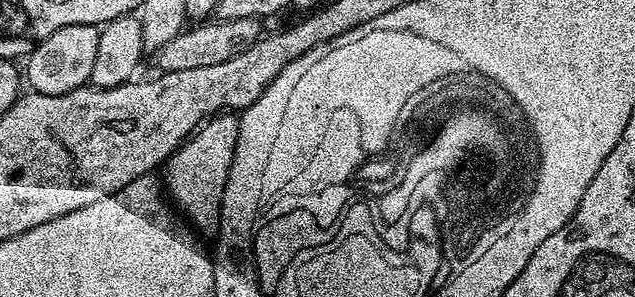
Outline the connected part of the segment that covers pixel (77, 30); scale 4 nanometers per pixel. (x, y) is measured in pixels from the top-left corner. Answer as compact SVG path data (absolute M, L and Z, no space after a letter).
M75 24L54 30L54 34L50 34L35 45L36 49L33 52L31 49L27 53L27 87L38 94L50 94L51 96L85 87L92 78L94 57L98 54L99 37L100 28L95 24Z

